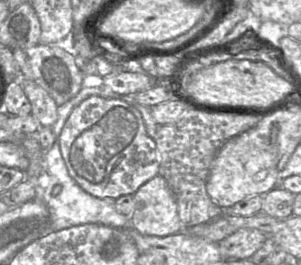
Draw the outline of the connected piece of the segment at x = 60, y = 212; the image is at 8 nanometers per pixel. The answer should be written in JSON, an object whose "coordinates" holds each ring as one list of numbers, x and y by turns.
{"coordinates":[[59,139,45,151,43,157,43,173,35,179,36,199,42,201,48,208,50,223,48,233,59,231,81,224,101,224,122,230,130,230,129,219,119,213,112,198,98,198,85,192,69,175,61,154]]}

